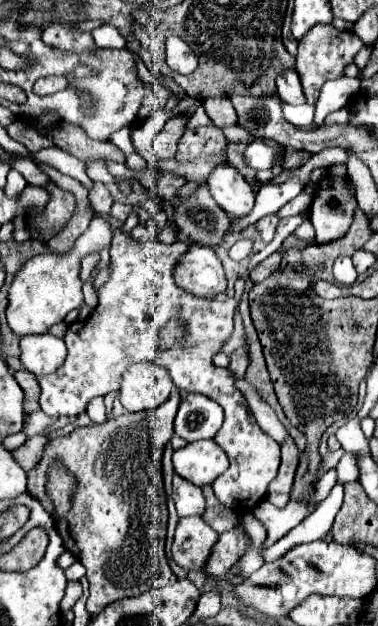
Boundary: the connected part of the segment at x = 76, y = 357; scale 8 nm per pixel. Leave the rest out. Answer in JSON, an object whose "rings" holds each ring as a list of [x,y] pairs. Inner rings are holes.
{"rings":[[[108,215],[108,221],[112,223],[114,229],[114,239],[112,239],[112,247],[110,247],[110,257],[112,257],[112,275],[110,281],[100,289],[100,301],[98,307],[92,311],[92,315],[88,319],[84,319],[84,323],[80,325],[70,325],[64,333],[64,343],[68,347],[68,355],[64,359],[64,363],[58,367],[56,373],[52,375],[44,375],[38,379],[40,383],[40,409],[50,415],[50,417],[60,417],[60,415],[80,415],[86,411],[86,405],[92,397],[98,395],[106,395],[106,393],[116,393],[120,391],[120,381],[122,381],[122,373],[132,365],[132,363],[154,363],[156,361],[156,341],[158,341],[158,329],[170,321],[172,317],[180,317],[186,321],[188,325],[188,347],[186,343],[182,343],[180,347],[176,347],[174,351],[164,351],[162,353],[162,363],[164,367],[170,371],[170,379],[174,381],[174,385],[178,389],[186,389],[190,393],[202,393],[210,399],[214,399],[218,405],[222,405],[224,409],[224,417],[226,423],[220,427],[220,431],[216,433],[214,441],[226,451],[228,459],[230,459],[230,467],[228,471],[224,471],[214,483],[214,493],[220,499],[222,505],[230,507],[236,513],[242,511],[252,511],[260,499],[264,499],[268,483],[276,477],[278,473],[278,465],[280,465],[280,445],[266,435],[254,415],[248,411],[244,397],[240,395],[240,391],[234,387],[234,379],[230,377],[228,369],[220,369],[212,365],[212,357],[216,353],[222,351],[224,343],[228,341],[228,337],[232,335],[232,317],[234,317],[234,307],[236,301],[228,297],[228,305],[226,301],[212,301],[212,299],[200,299],[190,295],[188,291],[180,289],[174,283],[174,275],[172,269],[176,267],[176,263],[180,261],[180,255],[184,255],[184,251],[188,251],[190,243],[176,239],[172,245],[164,245],[164,243],[136,243],[130,235],[122,233],[122,223],[114,217]]]}

